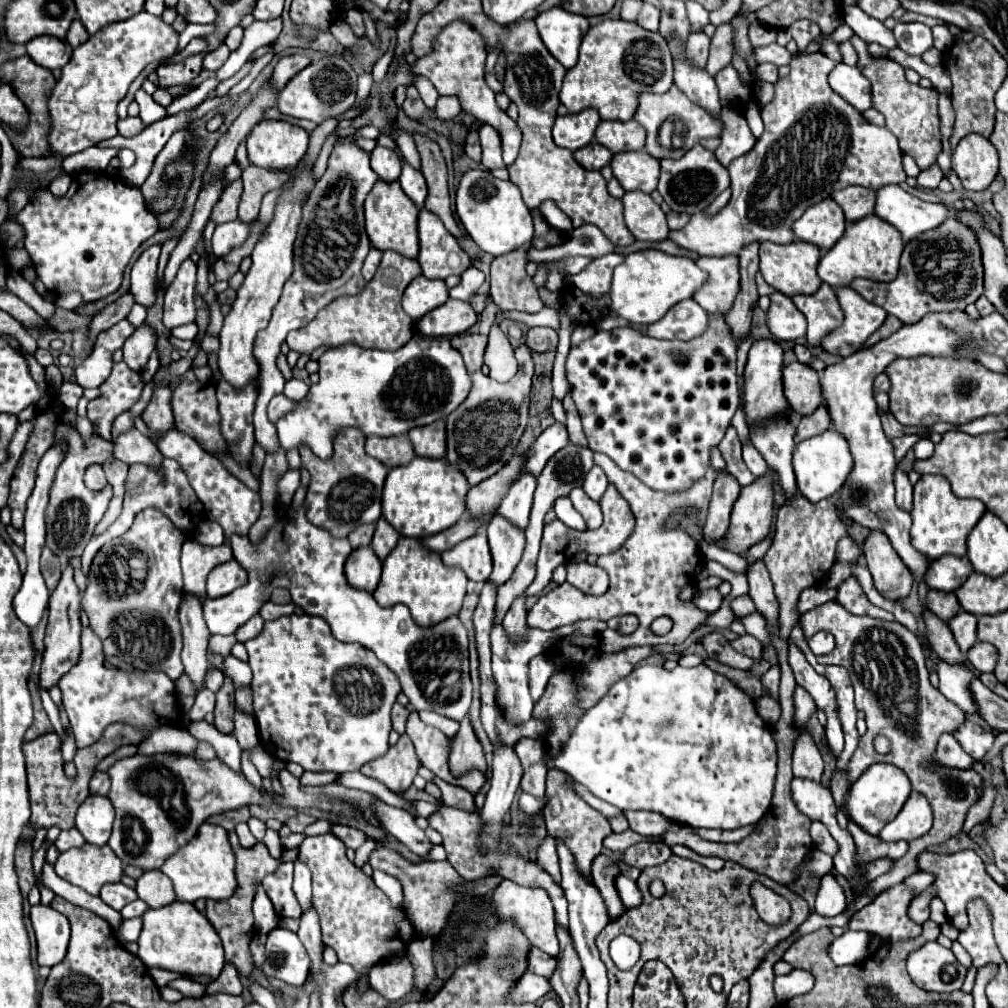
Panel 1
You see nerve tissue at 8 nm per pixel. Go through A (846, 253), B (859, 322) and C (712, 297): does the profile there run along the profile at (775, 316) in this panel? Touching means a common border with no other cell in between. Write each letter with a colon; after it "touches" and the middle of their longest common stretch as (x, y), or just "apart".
A: apart
B: apart
C: apart

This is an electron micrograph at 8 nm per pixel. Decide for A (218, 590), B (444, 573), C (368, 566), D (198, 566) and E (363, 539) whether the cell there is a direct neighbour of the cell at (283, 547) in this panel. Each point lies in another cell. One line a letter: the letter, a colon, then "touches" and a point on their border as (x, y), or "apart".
A: touches (239, 586)
B: touches (410, 613)
C: touches (348, 581)
D: touches (231, 549)
E: touches (350, 544)

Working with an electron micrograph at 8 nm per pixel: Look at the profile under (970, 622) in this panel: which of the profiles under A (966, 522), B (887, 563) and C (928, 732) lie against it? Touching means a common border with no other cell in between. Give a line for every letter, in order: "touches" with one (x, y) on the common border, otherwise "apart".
A: apart
B: apart
C: apart

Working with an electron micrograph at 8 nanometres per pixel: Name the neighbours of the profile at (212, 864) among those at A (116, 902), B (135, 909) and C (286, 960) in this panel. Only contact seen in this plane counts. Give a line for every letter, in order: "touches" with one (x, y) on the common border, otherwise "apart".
A: apart
B: apart
C: apart

